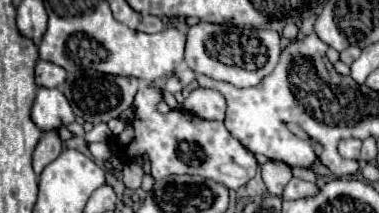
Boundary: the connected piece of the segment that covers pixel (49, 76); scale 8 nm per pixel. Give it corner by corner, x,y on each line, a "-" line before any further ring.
37,61
35,63
35,83
37,87
57,87
65,81
67,71
63,67
57,67
47,61

